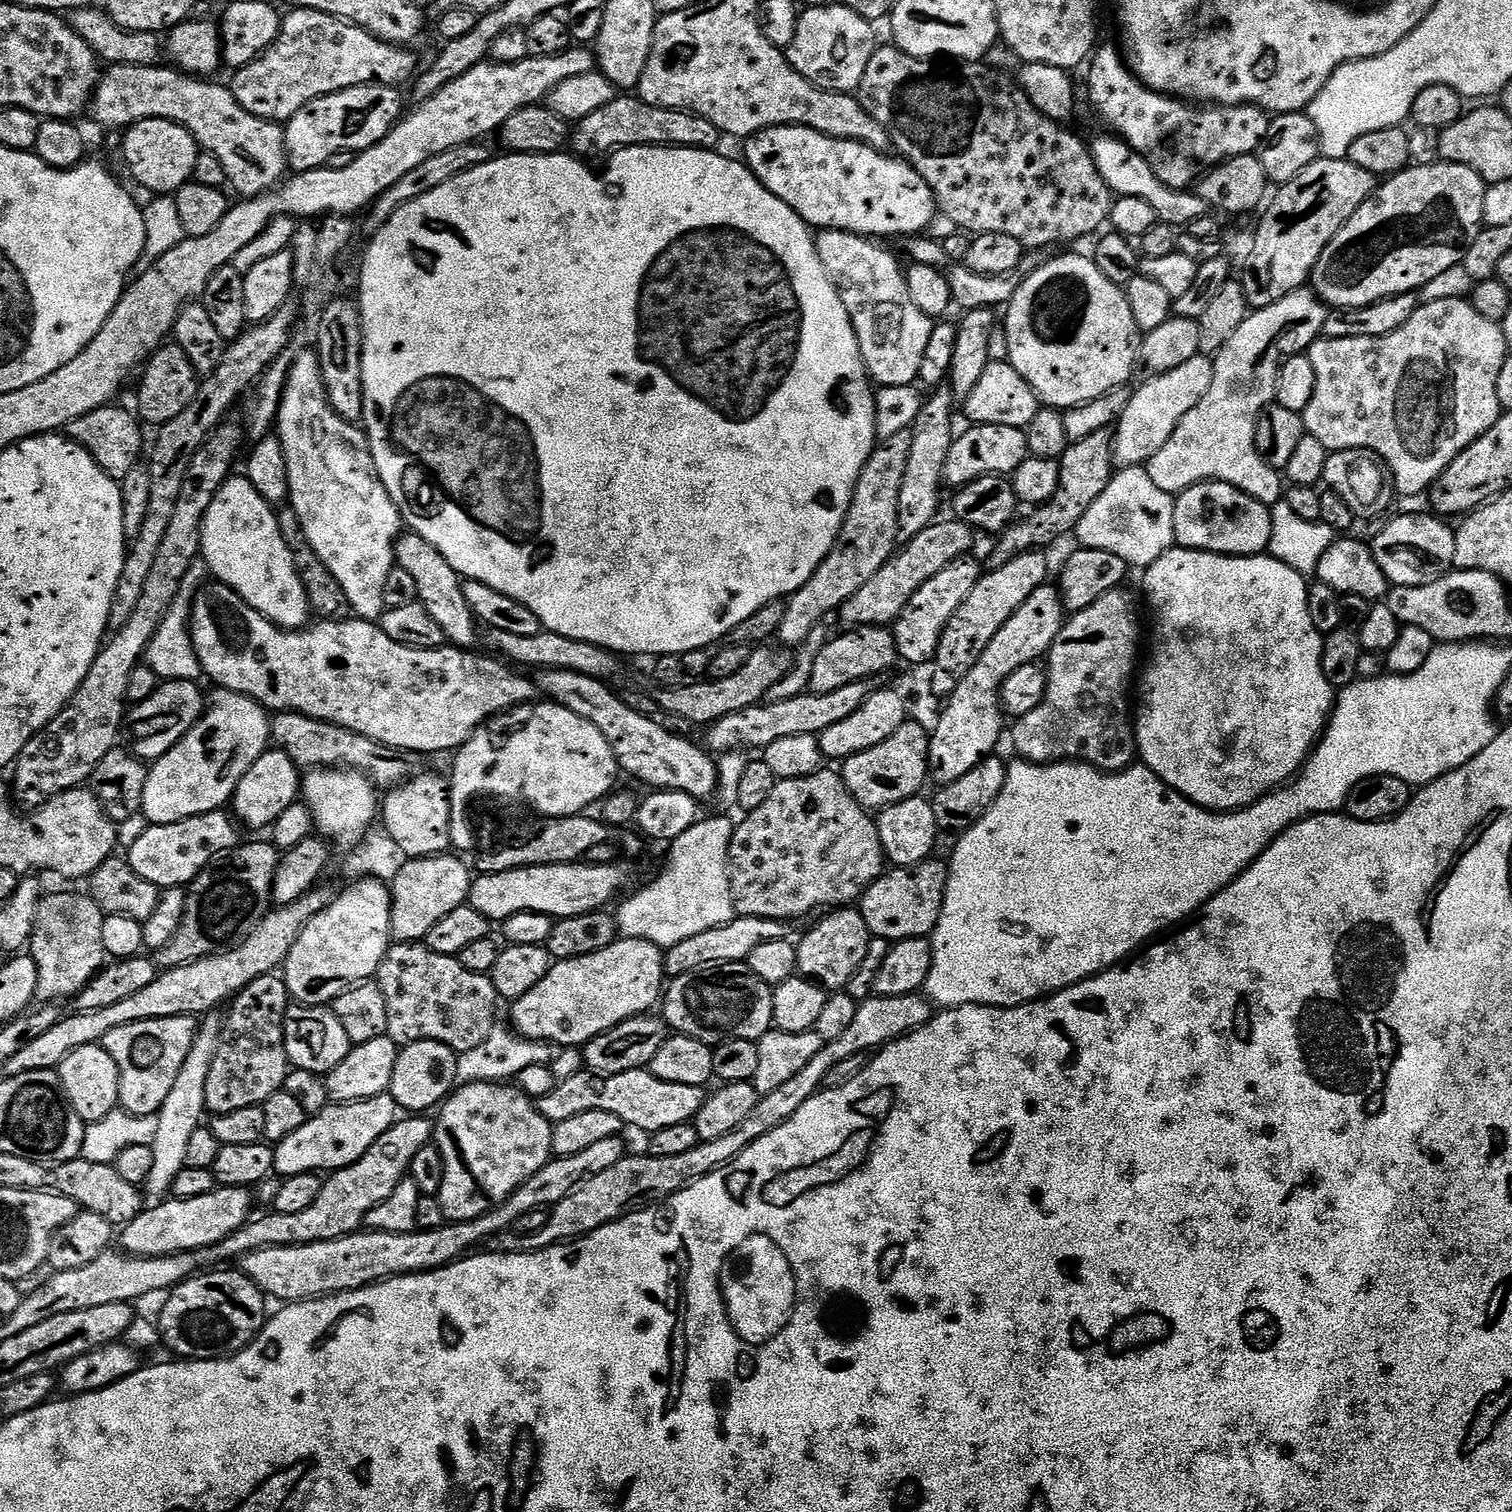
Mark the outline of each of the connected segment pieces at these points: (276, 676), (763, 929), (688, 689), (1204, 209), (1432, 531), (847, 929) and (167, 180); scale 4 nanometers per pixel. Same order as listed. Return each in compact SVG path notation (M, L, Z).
M211 582L193 600L190 600L190 631L192 633L192 645L196 651L196 657L200 663L203 675L209 676L223 691L237 692L257 700L265 710L272 712L297 712L306 714L315 720L324 720L327 724L340 724L343 728L349 728L351 732L357 732L359 736L365 736L375 740L377 744L385 744L388 748L398 748L402 752L448 752L461 748L470 739L472 733L481 727L483 720L512 708L515 704L524 704L527 700L535 701L538 689L531 679L524 676L515 676L513 669L507 663L493 658L491 655L475 656L472 650L461 650L455 646L443 648L411 648L394 642L394 638L386 638L386 634L380 629L379 623L362 620L359 618L341 618L338 620L320 620L313 623L307 630L289 630L277 628L272 621L265 618L261 612L254 610L232 588L227 588L219 582Z
M737 916L729 924L702 930L702 934L694 934L694 938L686 938L686 942L678 942L673 948L667 949L664 952L664 975L675 978L705 968L707 964L738 964L747 961L748 955L762 946L762 942L785 939L789 935L788 928L789 925L783 920Z
M753 647L749 651L742 670L730 674L730 678L722 678L721 680L701 678L697 684L685 682L678 688L661 691L658 696L659 707L667 715L686 718L694 726L707 726L713 724L715 720L721 720L735 712L754 707L765 699L767 691L782 679L793 665L793 653L787 647L772 647Z
M1115 134L1107 135L1094 137L1090 140L1090 147L1098 174L1102 174L1106 186L1117 197L1129 196L1130 198L1142 198L1142 202L1150 202L1150 206L1154 206L1156 211L1157 221L1161 224L1169 224L1177 230L1187 229L1190 222L1209 215L1208 203L1196 195L1195 191L1167 188L1158 178L1158 174L1150 170L1150 162L1146 162L1142 154L1135 152L1131 144L1121 140Z
M1435 514L1400 516L1392 520L1373 540L1370 547L1378 566L1388 573L1389 581L1406 586L1429 584L1439 576L1447 576L1454 568L1456 533L1451 523Z
M844 906L839 910L827 913L825 920L820 920L796 944L796 966L799 975L817 983L825 990L847 989L850 978L858 966L862 966L862 958L866 958L866 950L870 946L873 935L866 926L866 918L862 918L859 907Z
M139 120L123 133L122 155L128 163L128 172L145 188L148 194L175 194L194 174L194 162L201 149L196 139L173 120Z

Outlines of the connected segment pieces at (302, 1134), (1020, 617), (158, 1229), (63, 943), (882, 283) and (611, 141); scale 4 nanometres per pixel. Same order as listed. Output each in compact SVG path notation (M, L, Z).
M391 1095L375 1096L369 1100L355 1100L353 1104L329 1103L321 1112L309 1115L302 1130L294 1130L290 1138L280 1141L274 1148L274 1172L287 1178L315 1172L331 1174L337 1168L349 1168L398 1119L398 1109Z
M1045 586L1034 590L1026 602L994 638L990 638L990 646L982 650L982 658L974 662L974 670L958 682L951 696L947 697L944 713L931 729L928 737L928 775L931 783L943 786L950 782L958 782L962 774L970 774L978 762L997 751L996 743L1000 740L1000 731L1004 728L1006 717L1000 707L1000 688L1018 670L1018 666L1026 666L1037 658L1044 658L1052 647L1054 638L1059 634L1066 619L1066 609L1061 601L1060 593L1055 587Z
M217 1186L210 1194L202 1194L202 1198L161 1199L153 1208L152 1205L145 1207L134 1222L119 1229L119 1247L129 1256L175 1256L178 1252L212 1248L248 1223L253 1215L252 1196L247 1188Z
M56 892L53 896L45 895L40 903L36 905L36 921L34 922L34 930L32 931L32 939L30 941L30 954L34 958L34 962L38 966L38 986L36 987L36 1000L40 1002L65 1002L71 1001L77 994L93 980L100 972L100 969L105 967L106 953L102 946L102 922L106 913L93 902L91 895L80 892Z
M833 228L821 231L819 235L815 237L816 249L818 250L818 256L822 258L822 264L826 270L828 277L834 282L834 286L838 290L838 294L842 298L842 302L846 306L846 310L850 314L850 322L854 326L856 331L856 337L858 338L858 346L860 347L860 353L864 359L864 365L868 367L868 375L877 385L880 386L906 386L907 384L915 385L917 383L920 367L922 366L922 354L926 354L926 342L930 342L930 334L934 327L933 317L922 314L922 310L918 310L918 306L914 306L913 300L910 298L910 290L906 286L906 278L904 277L905 269L900 268L900 264L896 261L896 256L888 248L883 248L883 243L877 242L875 239L867 236L859 236L853 232L839 232Z
M632 94L617 95L615 100L594 110L594 114L586 114L586 118L575 121L570 128L570 148L580 158L600 156L603 152L611 154L622 148L643 144L716 150L721 147L720 140L722 141L722 133L714 126L714 122L692 112L679 112L676 108L660 108L656 104L648 104Z

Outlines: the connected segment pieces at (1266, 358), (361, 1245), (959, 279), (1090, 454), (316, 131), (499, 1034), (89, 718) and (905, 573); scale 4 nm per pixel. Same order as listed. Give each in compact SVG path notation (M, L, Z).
M1308 286L1286 294L1286 298L1270 306L1249 311L1246 322L1234 330L1230 342L1226 342L1226 346L1222 346L1222 350L1212 360L1210 390L1206 390L1202 402L1198 402L1198 406L1194 406L1194 410L1190 410L1190 414L1178 422L1174 434L1170 434L1170 442L1166 442L1166 446L1162 446L1162 450L1158 450L1158 454L1148 460L1146 467L1152 481L1161 490L1173 494L1205 482L1229 484L1263 504L1271 506L1281 503L1286 491L1285 481L1277 469L1271 468L1256 453L1254 430L1261 410L1276 399L1276 379L1281 364L1290 356L1307 353L1308 347L1321 339L1328 314L1329 309L1324 301L1319 300Z
M620 1136L605 1138L602 1142L589 1146L588 1149L578 1154L569 1156L557 1156L549 1160L534 1178L526 1178L510 1198L506 1198L491 1208L486 1214L482 1214L473 1220L457 1220L445 1223L443 1228L436 1228L433 1232L421 1232L419 1230L410 1234L382 1234L357 1230L350 1236L343 1236L337 1240L326 1242L314 1242L313 1244L295 1244L294 1246L278 1246L277 1248L260 1248L257 1252L248 1252L241 1256L238 1261L239 1271L242 1271L260 1287L265 1297L272 1296L279 1302L295 1302L298 1300L314 1300L322 1296L334 1296L337 1292L353 1292L356 1288L367 1288L369 1284L378 1284L382 1280L394 1276L407 1276L410 1272L432 1272L435 1268L444 1268L454 1260L461 1259L473 1251L475 1244L483 1240L499 1237L505 1230L511 1229L512 1223L522 1214L530 1214L535 1208L551 1209L552 1205L562 1202L578 1182L590 1178L594 1174L602 1174L602 1170L610 1170L619 1160L626 1155L623 1139Z
M917 234L909 236L903 241L904 252L909 256L912 264L921 264L922 266L934 266L941 269L946 278L946 282L950 282L950 294L952 295L955 307L964 312L970 310L978 310L979 308L999 309L1001 306L1008 305L1014 298L1014 294L1018 290L1018 286L1022 286L1022 282L1027 276L1039 268L1042 260L1036 257L1036 254L1026 254L1022 258L1022 262L1014 270L1010 270L1010 274L998 274L997 276L987 276L986 274L974 274L974 270L970 270L962 262L956 264L948 264L948 252L936 240L931 240L928 234Z
M1107 428L1097 430L1095 434L1090 434L1081 440L1073 440L1069 443L1066 454L1061 456L1058 463L1060 465L1060 485L1052 499L1039 505L1035 509L1033 516L1028 516L1024 521L1013 523L1003 532L999 533L998 541L992 548L992 553L988 556L989 569L1006 566L1014 558L1018 558L1027 552L1037 550L1048 550L1055 540L1060 540L1064 535L1075 533L1078 522L1090 506L1094 506L1094 498L1106 490L1106 486L1114 475L1114 461L1112 458L1112 438L1113 433Z
M360 84L357 88L347 88L302 106L302 110L298 110L298 114L291 116L283 125L284 149L289 169L296 174L309 172L327 166L330 158L334 158L334 154L364 152L370 146L382 142L382 138L386 138L388 131L405 115L406 107L404 108L404 100L400 97L400 92L401 89L396 86Z
M498 1024L492 1028L489 1037L481 1046L464 1051L457 1055L456 1078L459 1083L474 1081L490 1081L492 1083L506 1082L519 1077L522 1070L529 1066L549 1065L557 1082L570 1078L570 1074L585 1071L584 1057L580 1054L564 1054L563 1047L543 1040L530 1040L516 1033L507 1025Z
M221 422L204 439L194 458L190 458L186 478L182 478L182 490L178 490L178 502L174 502L174 514L170 514L170 526L162 537L162 546L158 546L154 566L146 578L146 586L142 586L142 598L138 598L138 603L134 605L134 614L130 614L122 630L112 632L107 637L100 653L96 655L94 666L90 666L86 678L67 706L43 730L32 736L16 757L11 769L10 795L21 809L41 808L58 794L87 785L98 762L102 762L102 758L106 758L106 754L117 747L126 719L126 685L130 682L130 674L134 674L141 663L145 649L158 630L160 619L179 597L176 595L192 563L201 555L200 539L206 510L210 508L214 494L218 494L220 487L233 475L232 463L246 438L243 427L228 423Z
M957 518L949 519L932 523L922 530L922 534L907 541L891 556L886 566L882 566L882 570L878 570L878 574L874 574L874 578L870 578L870 582L866 582L858 594L854 594L854 598L845 602L842 615L849 629L895 625L910 598L914 598L914 594L918 594L918 590L922 590L922 586L926 586L926 582L930 582L938 570L946 570L946 566L971 553L968 551L972 548L974 529Z

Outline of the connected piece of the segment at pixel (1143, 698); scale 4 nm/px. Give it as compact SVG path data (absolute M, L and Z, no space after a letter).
M1173 546L1173 548L1172 548L1172 549L1170 549L1170 551L1168 551L1168 552L1167 552L1167 553L1166 553L1166 554L1162 554L1162 558L1158 558L1158 562L1154 562L1154 563L1153 563L1153 564L1152 564L1152 565L1151 565L1151 566L1149 566L1149 568L1147 568L1147 570L1146 570L1146 571L1145 571L1145 572L1144 572L1144 573L1143 573L1143 576L1144 576L1144 592L1145 592L1145 594L1146 594L1146 595L1148 595L1148 604L1149 604L1149 606L1150 606L1150 607L1152 607L1152 616L1153 616L1153 618L1154 618L1154 619L1156 619L1156 633L1154 633L1154 634L1153 634L1153 636L1152 636L1152 653L1150 653L1150 654L1149 654L1149 656L1148 656L1148 665L1146 665L1146 666L1145 666L1145 668L1144 668L1144 677L1142 677L1142 678L1141 678L1141 680L1140 680L1140 677L1139 677L1139 680L1138 680L1138 688L1139 688L1139 684L1140 684L1140 705L1138 705L1138 706L1137 706L1137 708L1136 708L1136 705L1135 705L1135 708L1134 708L1134 731L1135 731L1135 734L1136 734L1136 751L1137 751L1137 753L1138 753L1138 756L1139 756L1139 759L1140 759L1140 760L1141 760L1141 761L1142 761L1142 763L1143 763L1143 765L1144 765L1144 767L1145 767L1145 768L1148 768L1148 769L1149 769L1149 770L1151 770L1151 772L1153 772L1153 774L1154 774L1154 775L1155 775L1155 776L1157 776L1157 777L1158 777L1158 779L1160 779L1160 780L1161 780L1161 781L1162 781L1162 782L1166 782L1166 783L1167 783L1167 784L1169 784L1169 785L1170 785L1170 787L1171 787L1171 788L1173 788L1173 789L1174 789L1174 791L1175 791L1175 792L1181 792L1181 793L1182 793L1182 795L1184 795L1184 796L1185 796L1185 798L1186 798L1186 799L1187 799L1187 800L1189 800L1189 801L1190 801L1190 802L1194 802L1194 803L1195 803L1195 804L1196 804L1196 805L1198 805L1198 807L1200 807L1200 808L1207 808L1207 809L1208 809L1208 811L1210 811L1210 812L1234 812L1234 811L1236 811L1236 809L1238 809L1238 808L1249 808L1249 806L1251 806L1251 804L1252 804L1252 803L1254 803L1254 802L1255 802L1255 800L1258 800L1258 799L1260 799L1260 797L1261 797L1261 796L1264 796L1264 795L1265 795L1265 794L1266 794L1266 793L1267 793L1267 792L1273 792L1273 790L1275 790L1275 789L1276 789L1276 788L1279 788L1279 787L1281 787L1281 786L1283 786L1283 785L1285 785L1285 784L1287 784L1287 783L1289 783L1289 781L1291 781L1291 780L1292 780L1292 779L1293 779L1293 777L1295 777L1295 776L1296 776L1296 775L1297 775L1297 773L1299 773L1299 771L1300 771L1300 769L1301 769L1301 768L1303 768L1303 766L1304 766L1304 764L1305 764L1305 762L1306 762L1306 761L1308 761L1308 757L1309 757L1309 756L1311 756L1311 754L1312 754L1312 750L1313 750L1313 748L1315 748L1315 747L1316 747L1316 741L1317 741L1317 740L1319 740L1319 739L1320 739L1320 737L1321 737L1321 736L1323 736L1323 735L1324 735L1324 730L1325 730L1325 728L1327 728L1327 726L1328 726L1328 717L1329 717L1329 716L1331 716L1331 714L1332 714L1332 710L1333 710L1333 707L1334 707L1334 689L1333 689L1333 687L1332 687L1332 684L1331 684L1331 683L1330 683L1330 682L1326 682L1326 674L1322 674L1322 646L1323 646L1323 645L1324 645L1324 636L1323 636L1323 635L1322 635L1322 634L1321 634L1321 633L1320 633L1320 632L1319 632L1319 630L1317 630L1317 629L1316 629L1316 627L1315 627L1315 626L1314 626L1314 622L1310 622L1310 606L1309 606L1309 605L1308 605L1308 585L1309 585L1309 581L1308 581L1308 580L1307 580L1307 579L1305 579L1305 577L1303 577L1303 576L1301 576L1301 575L1300 575L1300 573L1298 573L1298 572L1295 572L1295 570L1293 570L1293 568L1291 568L1291 567L1290 567L1290 566L1286 566L1286 565L1285 565L1285 564L1283 564L1283 563L1282 563L1282 561L1280 561L1280 560L1275 560L1275 559L1274 559L1274 557L1272 557L1272 556L1271 556L1271 554L1261 554L1261 555L1258 555L1258 556L1222 556L1222 555L1219 555L1219 554L1217 554L1217 553L1214 553L1214 552L1197 552L1197 551L1196 551L1196 549L1194 549L1194 548L1182 548L1182 547L1179 547L1179 546Z

